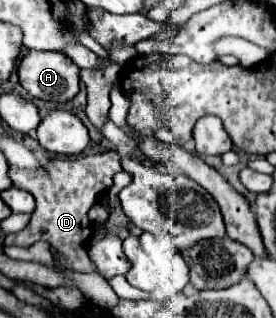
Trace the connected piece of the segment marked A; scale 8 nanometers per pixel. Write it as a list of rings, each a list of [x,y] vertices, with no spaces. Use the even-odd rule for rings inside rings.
[[[27,52],[17,74],[33,98],[65,102],[79,90],[79,68],[61,52]]]

